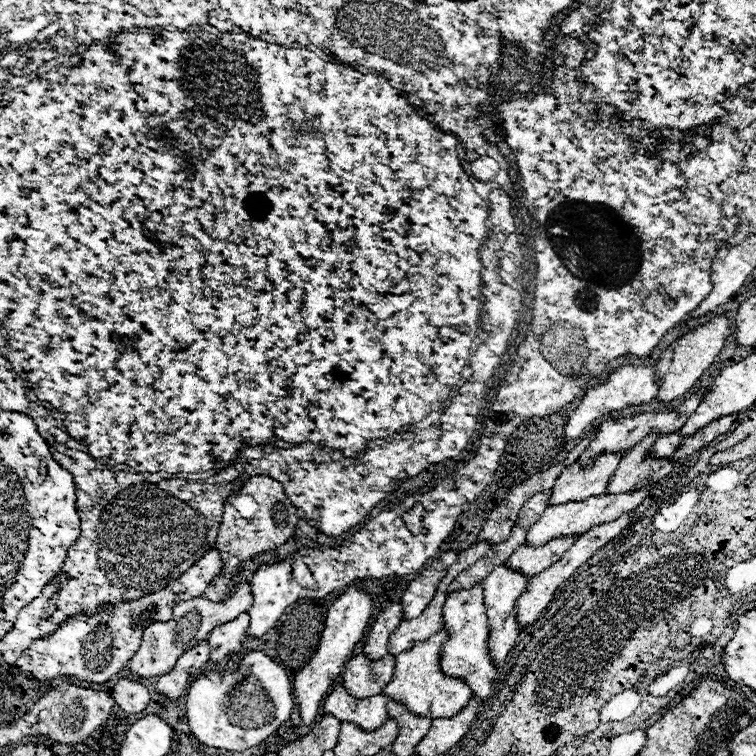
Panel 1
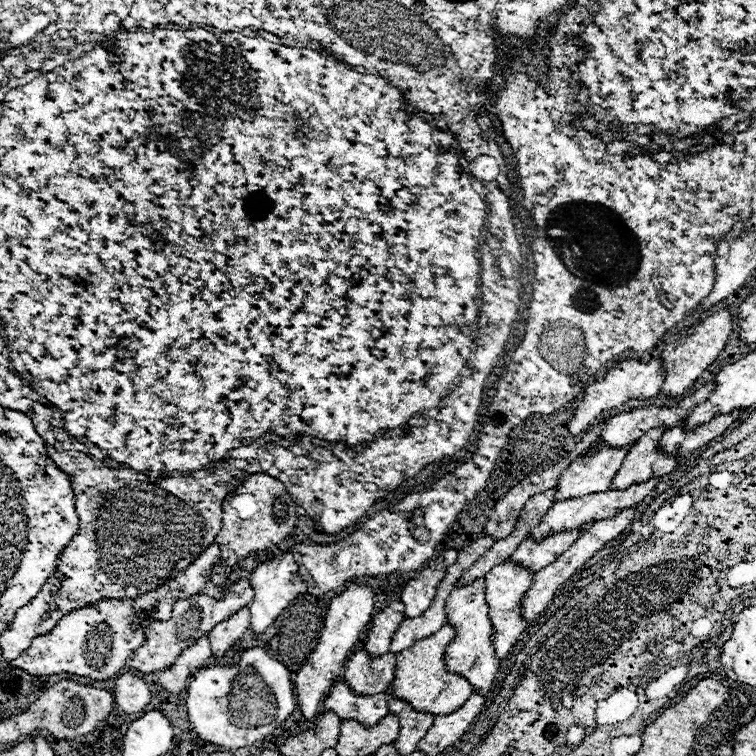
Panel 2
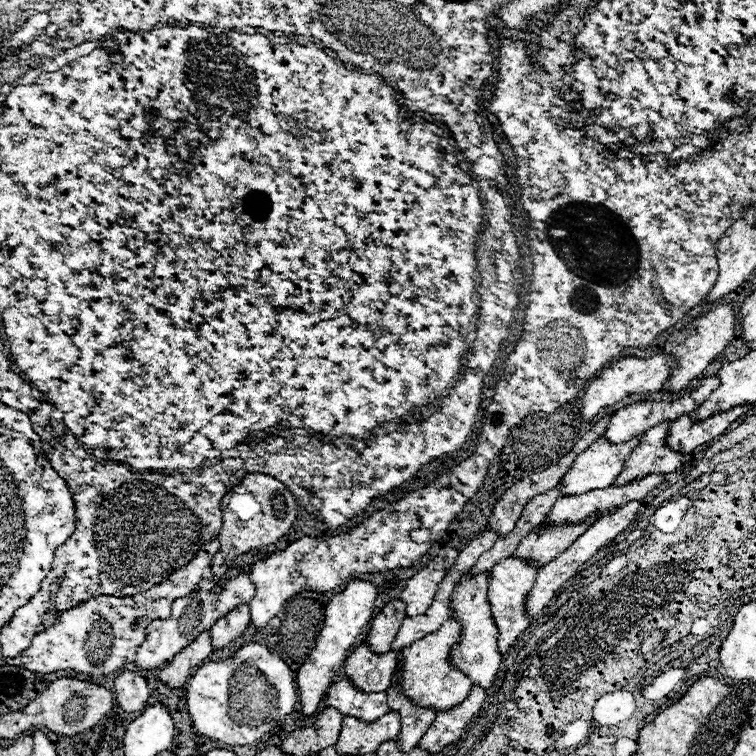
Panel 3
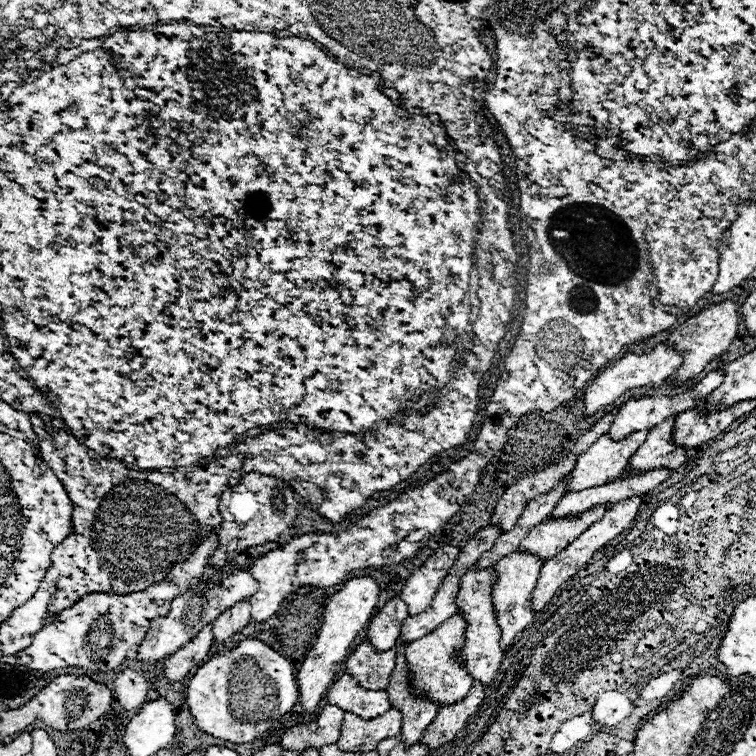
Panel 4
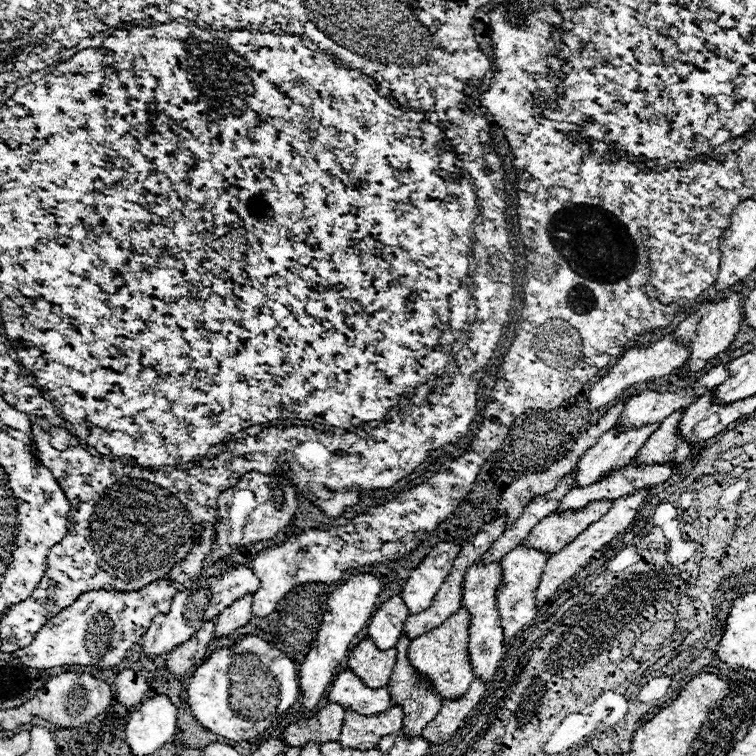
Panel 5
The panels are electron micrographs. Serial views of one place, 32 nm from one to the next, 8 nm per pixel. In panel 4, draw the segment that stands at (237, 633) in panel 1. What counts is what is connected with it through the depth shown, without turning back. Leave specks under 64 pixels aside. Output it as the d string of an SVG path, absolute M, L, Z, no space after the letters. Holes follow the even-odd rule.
M242 600L242 602L234 604L234 608L228 608L214 622L214 640L222 644L232 634L240 632L240 628L244 628L250 622L250 618L252 618L252 614L250 614L250 600Z

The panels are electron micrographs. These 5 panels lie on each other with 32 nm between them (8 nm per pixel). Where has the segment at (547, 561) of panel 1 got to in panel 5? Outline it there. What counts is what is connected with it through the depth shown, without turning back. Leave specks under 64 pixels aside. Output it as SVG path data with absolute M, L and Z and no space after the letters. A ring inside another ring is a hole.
M596 500L586 508L570 510L556 514L552 512L546 520L540 520L538 526L528 534L524 544L530 544L544 552L560 552L570 540L584 532L594 520L600 520L612 508L612 500Z

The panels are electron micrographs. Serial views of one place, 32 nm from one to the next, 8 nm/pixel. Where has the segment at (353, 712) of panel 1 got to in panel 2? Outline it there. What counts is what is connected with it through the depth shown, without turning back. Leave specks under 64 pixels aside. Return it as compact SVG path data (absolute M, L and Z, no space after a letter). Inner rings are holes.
M344 680L336 682L330 688L324 708L334 710L340 718L354 718L366 726L378 724L378 720L388 714L384 692L372 696L358 696Z

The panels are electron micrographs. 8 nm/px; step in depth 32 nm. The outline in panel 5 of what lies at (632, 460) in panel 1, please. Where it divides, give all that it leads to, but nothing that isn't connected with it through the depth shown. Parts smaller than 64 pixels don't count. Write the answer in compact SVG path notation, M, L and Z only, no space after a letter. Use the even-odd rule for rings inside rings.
M678 410L670 414L666 420L662 420L660 428L646 440L646 444L638 450L636 458L642 464L662 464L668 460L684 462L688 454L692 452L692 444L684 442L678 436L678 422L682 418L684 410Z

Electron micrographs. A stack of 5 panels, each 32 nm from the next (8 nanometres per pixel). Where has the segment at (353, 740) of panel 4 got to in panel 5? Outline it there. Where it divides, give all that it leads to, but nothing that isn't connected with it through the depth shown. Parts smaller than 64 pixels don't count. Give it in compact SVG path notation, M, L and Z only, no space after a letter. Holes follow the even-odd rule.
M390 706L386 712L374 716L362 716L354 710L346 710L338 742L346 748L356 748L356 750L374 748L382 736L400 732L402 720L404 712L400 706Z

